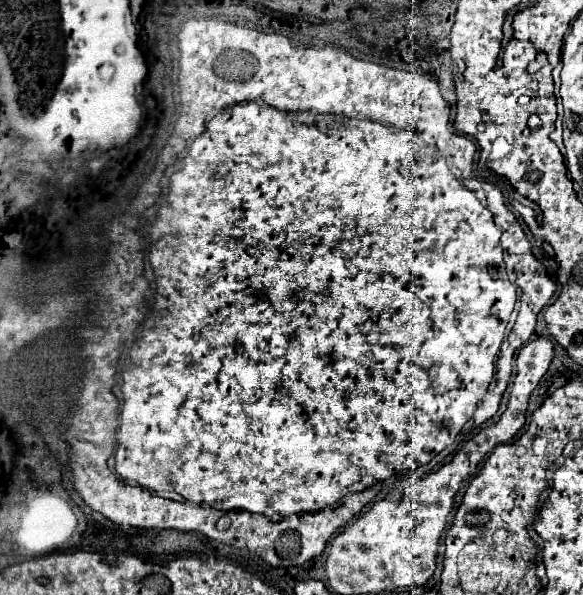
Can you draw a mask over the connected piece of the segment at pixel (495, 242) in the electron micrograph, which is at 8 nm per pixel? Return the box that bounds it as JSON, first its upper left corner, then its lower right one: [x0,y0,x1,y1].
[66,19,556,567]

